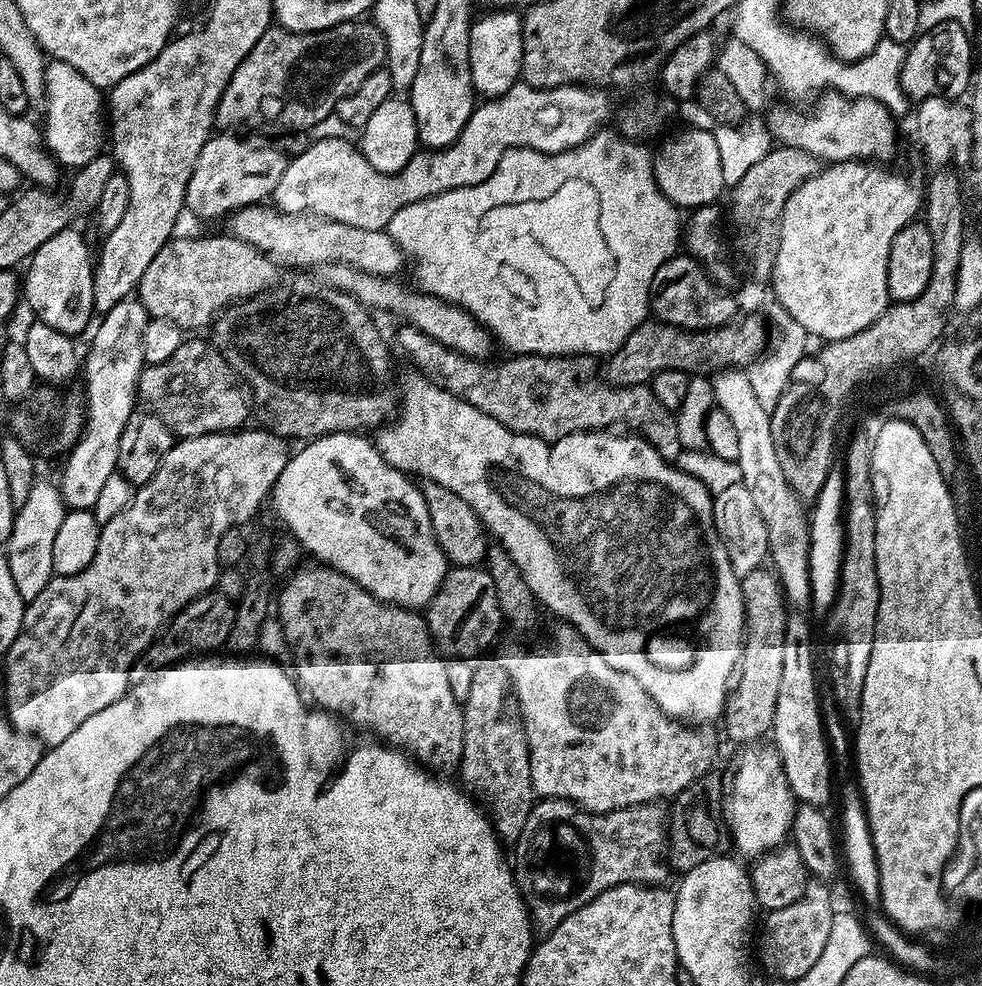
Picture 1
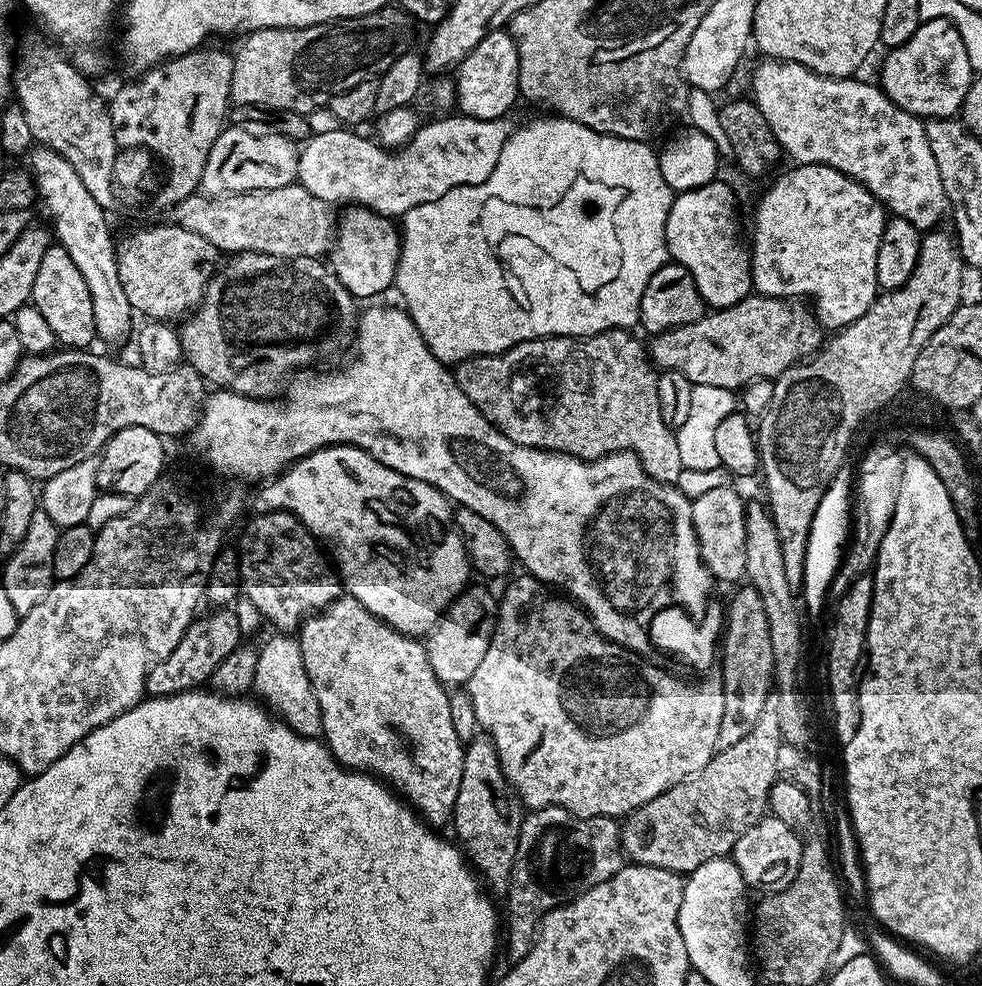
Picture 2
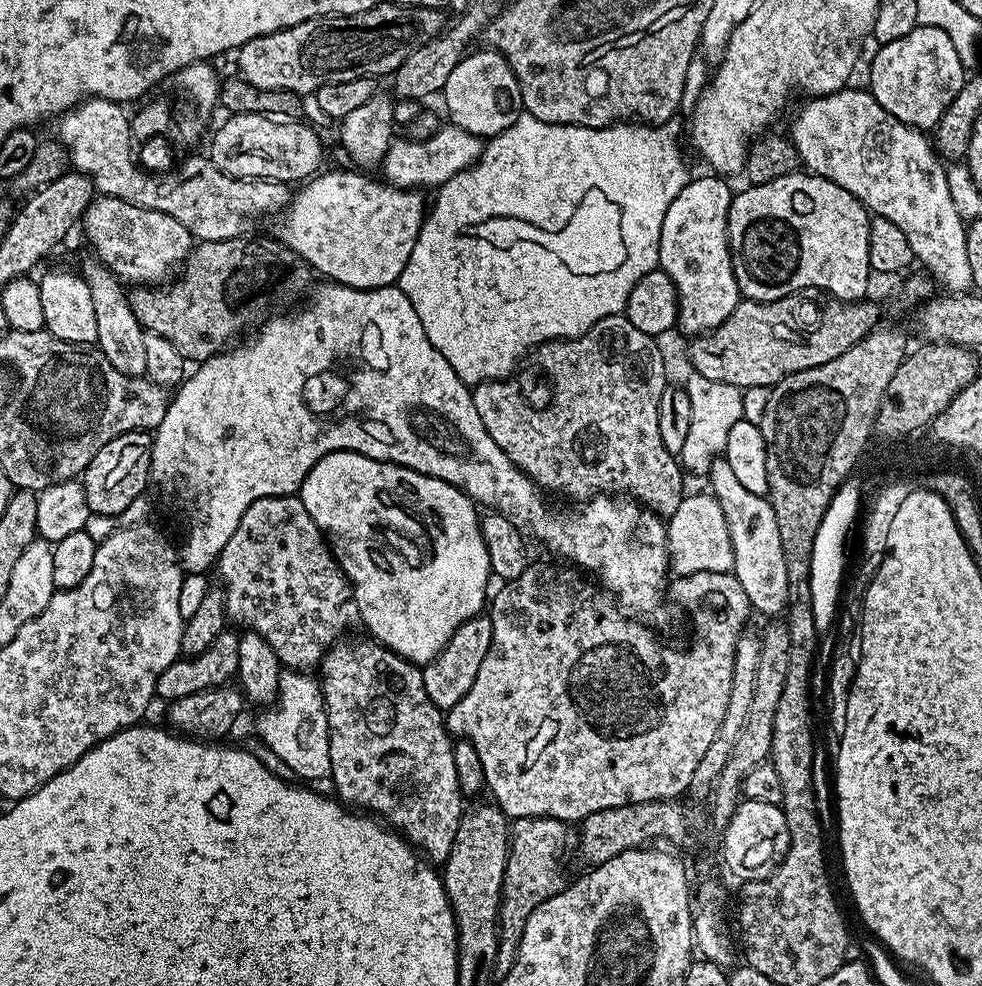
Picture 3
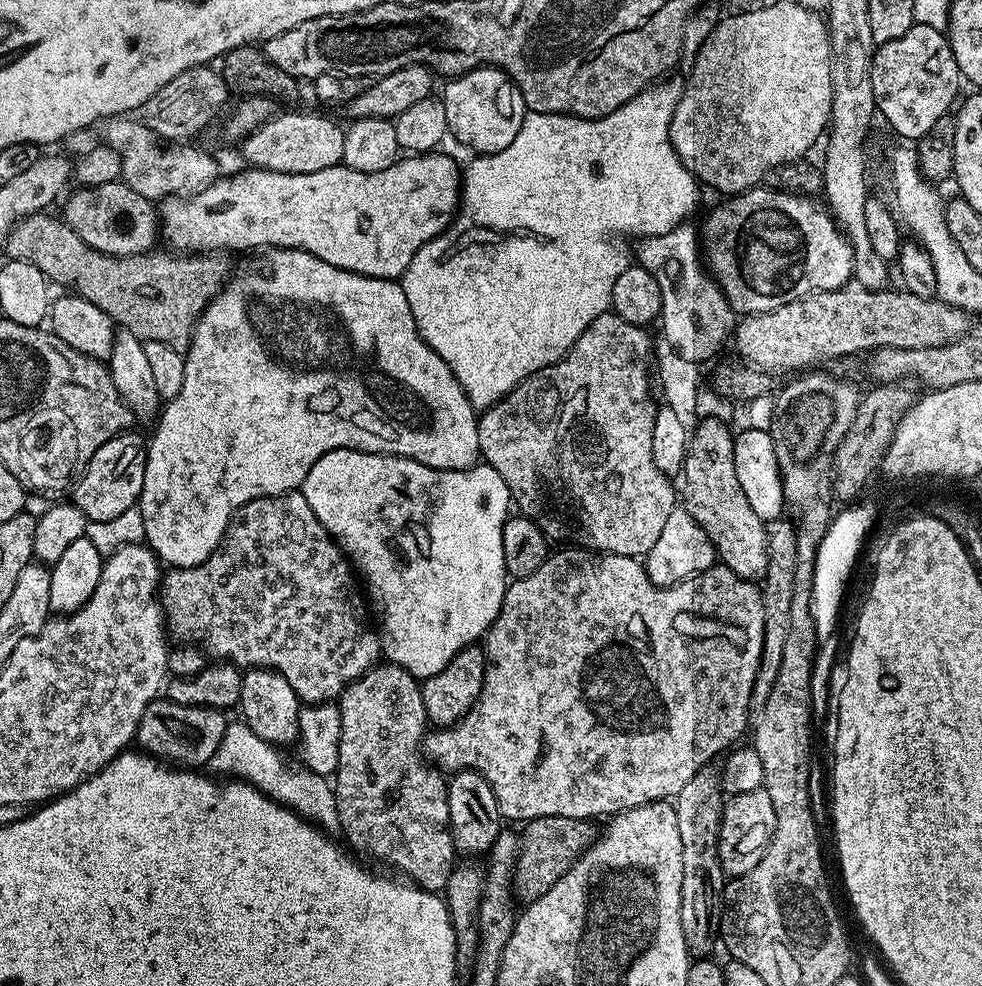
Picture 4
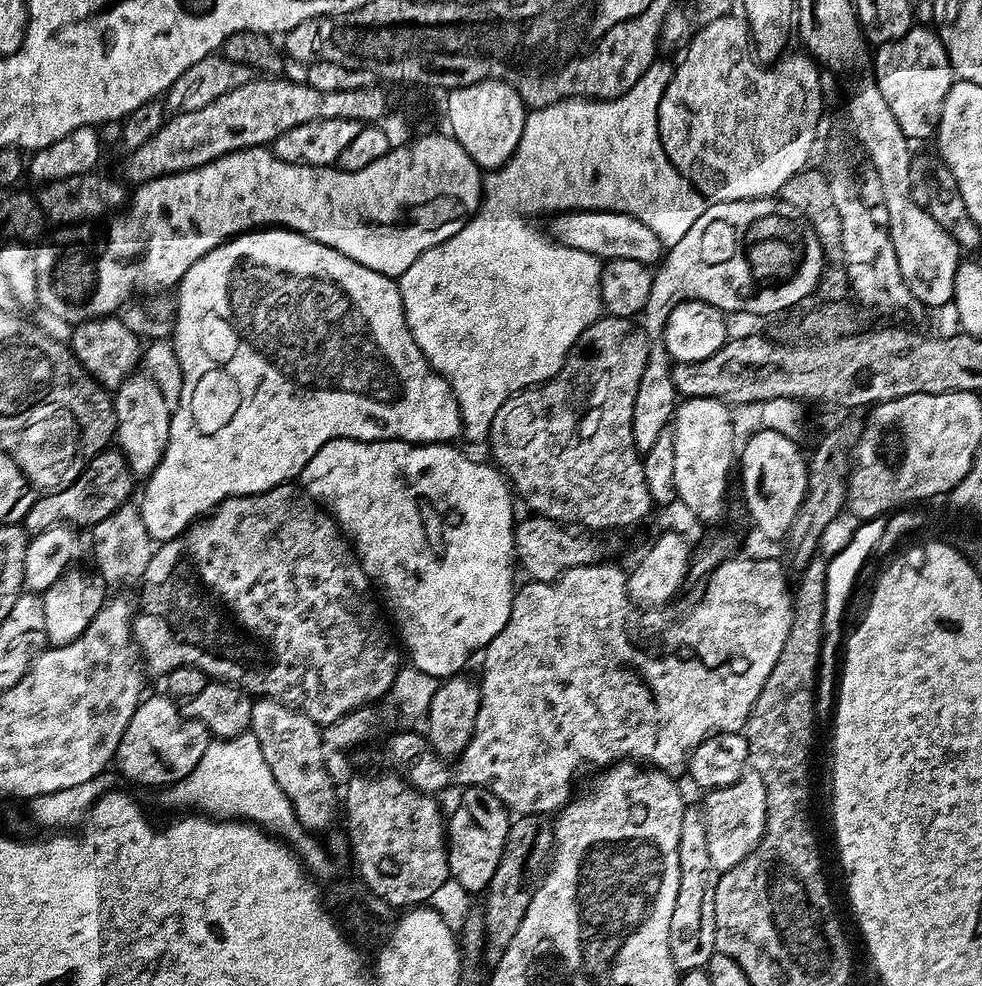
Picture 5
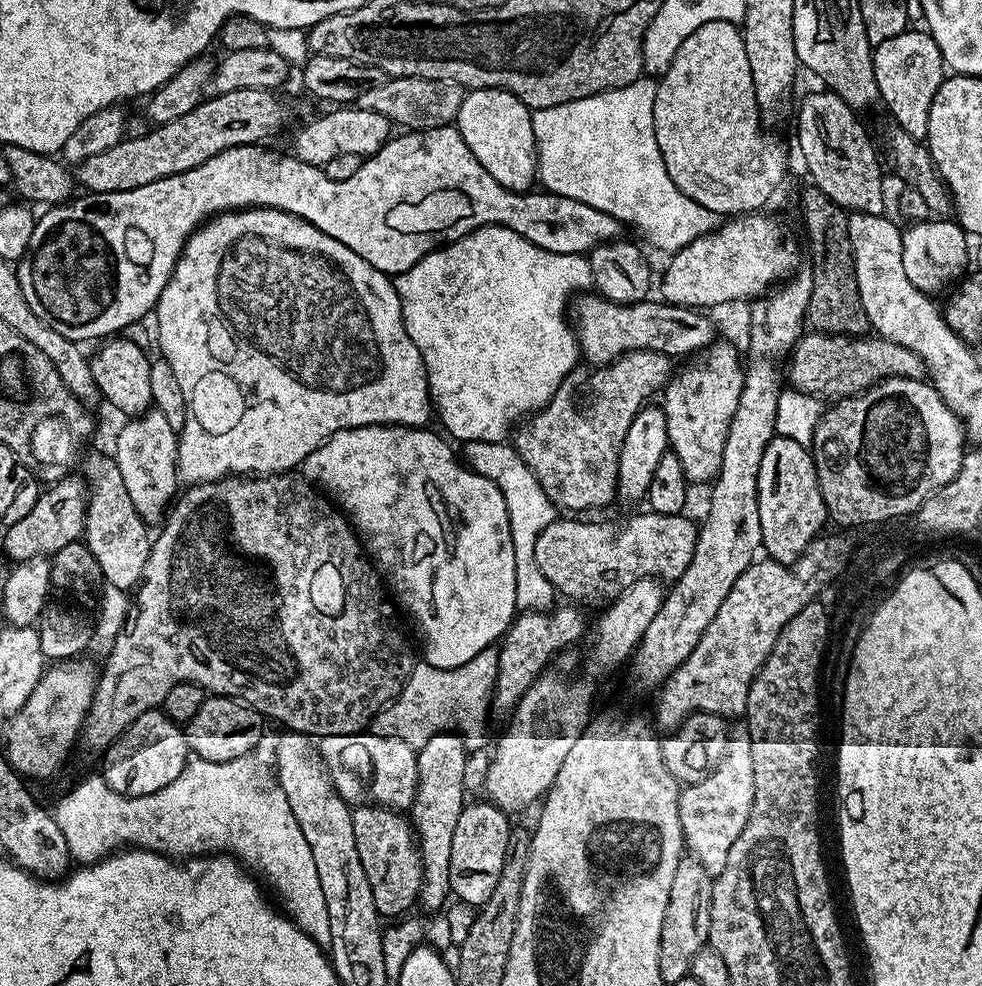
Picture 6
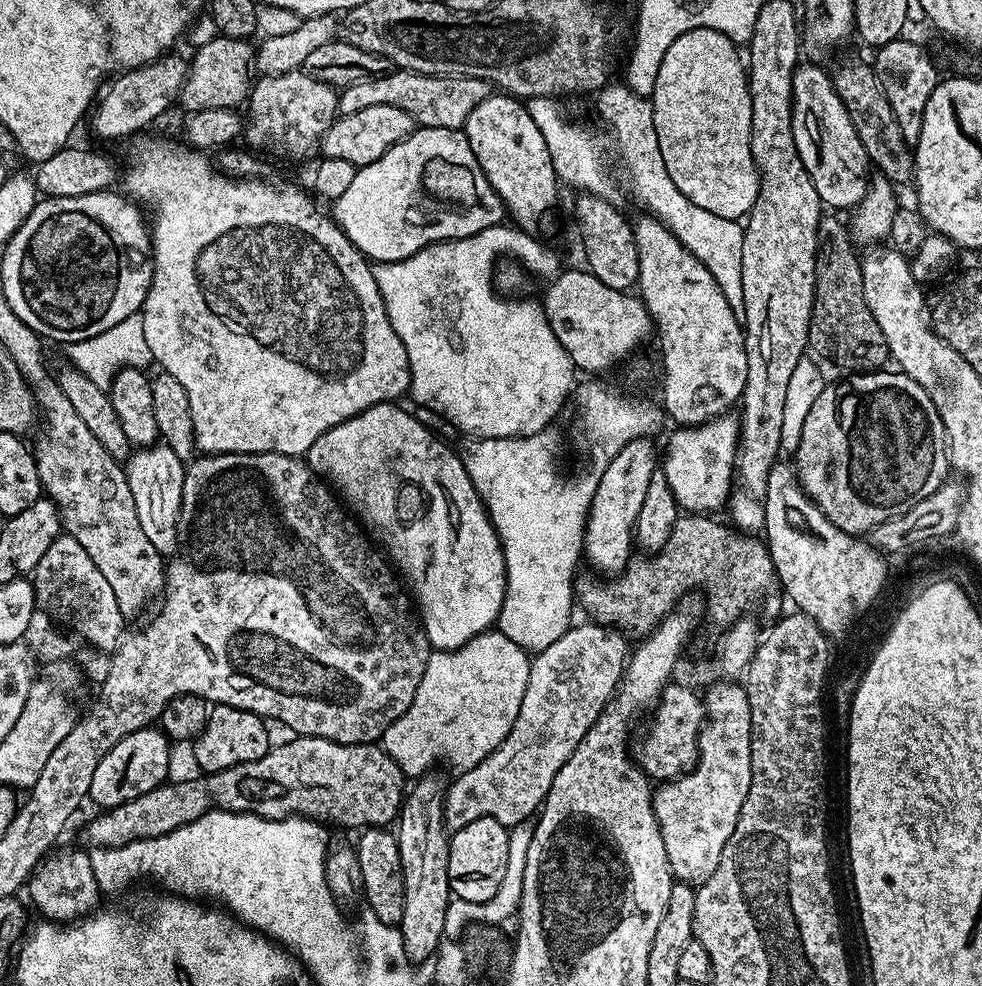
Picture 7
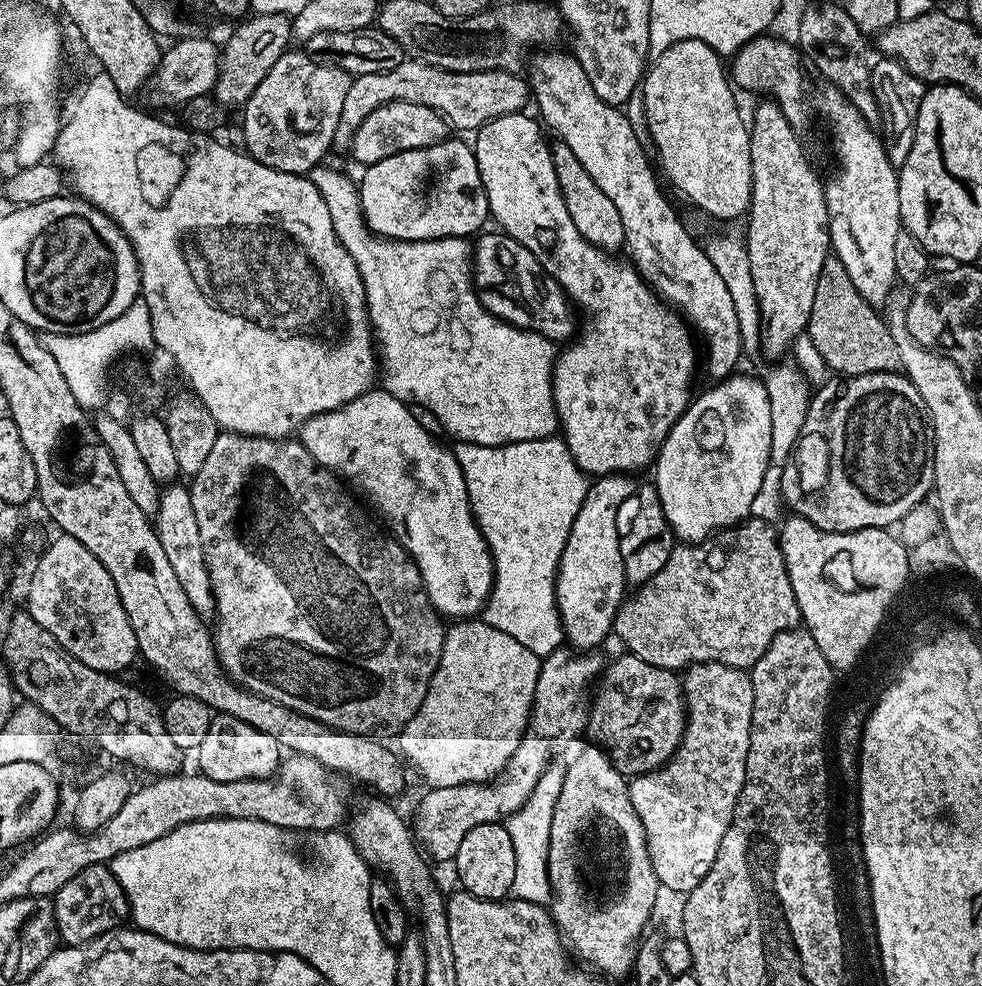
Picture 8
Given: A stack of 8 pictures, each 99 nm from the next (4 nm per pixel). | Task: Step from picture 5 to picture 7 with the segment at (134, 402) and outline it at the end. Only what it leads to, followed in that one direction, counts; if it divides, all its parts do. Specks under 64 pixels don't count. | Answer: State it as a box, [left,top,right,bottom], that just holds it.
[126,442,186,557]

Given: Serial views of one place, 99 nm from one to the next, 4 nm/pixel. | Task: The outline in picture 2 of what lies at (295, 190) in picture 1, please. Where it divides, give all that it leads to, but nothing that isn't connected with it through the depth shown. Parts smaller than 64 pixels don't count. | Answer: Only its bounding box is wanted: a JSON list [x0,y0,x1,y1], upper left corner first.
[299,114,514,218]

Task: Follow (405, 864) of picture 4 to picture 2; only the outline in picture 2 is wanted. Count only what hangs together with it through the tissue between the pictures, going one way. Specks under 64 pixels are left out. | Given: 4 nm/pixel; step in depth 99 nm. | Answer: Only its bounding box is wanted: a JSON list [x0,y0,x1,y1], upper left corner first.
[298,594,465,830]

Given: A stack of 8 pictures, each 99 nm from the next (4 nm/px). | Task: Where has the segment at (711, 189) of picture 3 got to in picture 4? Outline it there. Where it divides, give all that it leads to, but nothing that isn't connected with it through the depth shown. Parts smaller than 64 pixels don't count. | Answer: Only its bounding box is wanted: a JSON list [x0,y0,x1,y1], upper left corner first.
[634,223,734,362]

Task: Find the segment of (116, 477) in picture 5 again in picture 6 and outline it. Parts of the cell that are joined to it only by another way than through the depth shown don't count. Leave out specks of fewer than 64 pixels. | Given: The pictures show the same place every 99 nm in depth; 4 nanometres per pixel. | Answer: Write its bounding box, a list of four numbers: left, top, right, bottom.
[3,474,88,562]

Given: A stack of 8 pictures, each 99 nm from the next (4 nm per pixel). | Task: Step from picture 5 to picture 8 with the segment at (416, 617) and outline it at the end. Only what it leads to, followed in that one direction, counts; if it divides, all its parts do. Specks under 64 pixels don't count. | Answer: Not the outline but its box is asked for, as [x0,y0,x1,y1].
[298,390,496,618]

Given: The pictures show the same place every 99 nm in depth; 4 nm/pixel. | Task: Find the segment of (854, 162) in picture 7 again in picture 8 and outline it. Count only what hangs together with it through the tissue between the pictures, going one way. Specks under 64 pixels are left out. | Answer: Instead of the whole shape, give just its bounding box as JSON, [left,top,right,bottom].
[730,34,812,133]

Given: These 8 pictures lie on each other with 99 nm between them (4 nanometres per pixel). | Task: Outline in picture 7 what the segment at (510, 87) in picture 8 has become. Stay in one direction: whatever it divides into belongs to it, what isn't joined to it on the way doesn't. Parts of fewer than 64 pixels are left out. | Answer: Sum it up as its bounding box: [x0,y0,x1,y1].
[338,70,489,129]

